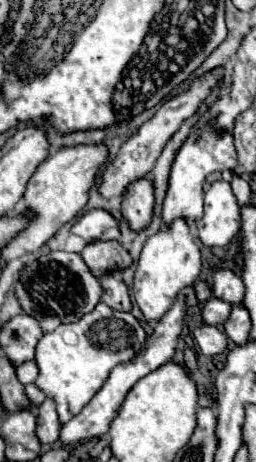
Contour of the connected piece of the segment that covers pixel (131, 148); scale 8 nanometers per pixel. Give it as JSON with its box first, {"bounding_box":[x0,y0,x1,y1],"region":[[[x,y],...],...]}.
{"bounding_box":[99,67,225,199],"region":[[[215,67],[215,69],[207,71],[207,73],[203,73],[201,77],[193,79],[193,83],[189,85],[187,91],[183,91],[183,93],[177,95],[177,97],[167,99],[167,101],[157,109],[157,113],[155,113],[149,121],[145,121],[145,123],[139,127],[137,135],[133,135],[131,139],[127,139],[127,141],[123,143],[123,147],[119,149],[115,161],[111,161],[111,163],[107,165],[107,169],[103,171],[103,183],[101,183],[99,191],[101,191],[107,199],[111,199],[111,197],[123,195],[123,191],[125,191],[125,187],[127,187],[129,183],[133,183],[133,181],[145,177],[145,175],[153,169],[157,157],[161,155],[161,151],[163,151],[165,143],[171,139],[171,135],[181,127],[181,123],[183,123],[185,119],[189,119],[189,117],[197,111],[197,107],[201,105],[201,101],[205,101],[205,99],[211,95],[213,87],[217,87],[217,83],[223,79],[223,75],[225,75],[225,69],[223,69],[223,67]]]}

